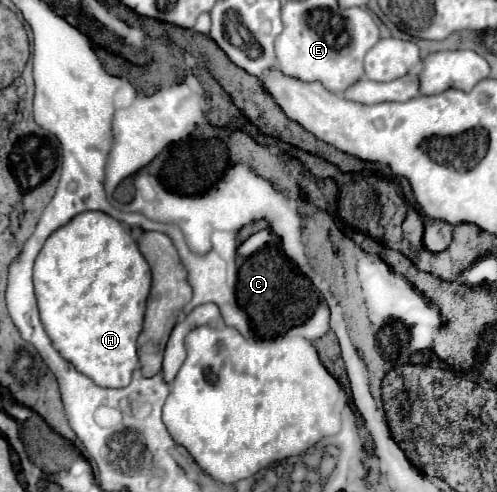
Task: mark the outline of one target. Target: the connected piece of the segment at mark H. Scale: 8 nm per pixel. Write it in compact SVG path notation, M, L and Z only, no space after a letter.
M82 212L46 240L34 264L33 283L42 324L62 358L72 362L98 386L128 386L138 366L136 340L142 332L146 298L150 294L150 266L132 234L104 212Z

